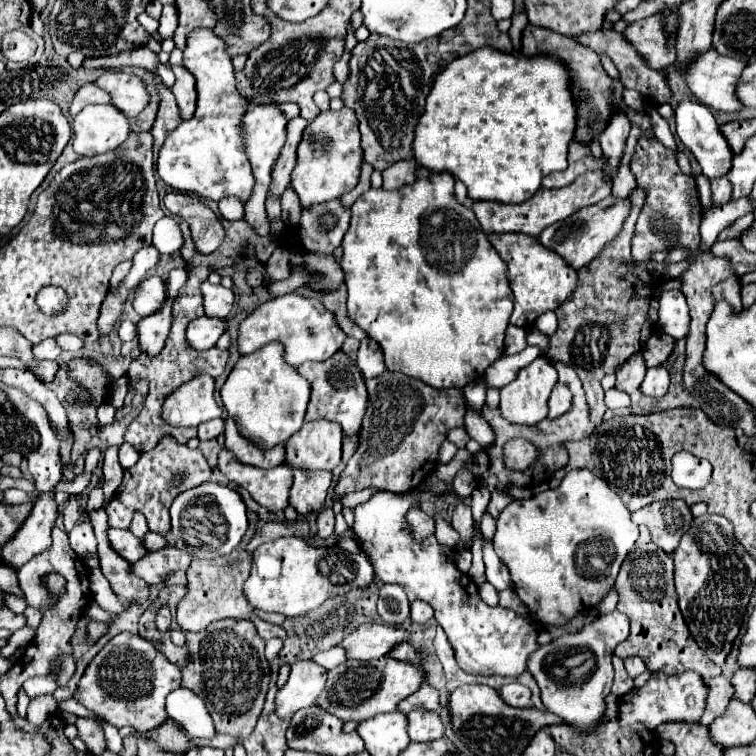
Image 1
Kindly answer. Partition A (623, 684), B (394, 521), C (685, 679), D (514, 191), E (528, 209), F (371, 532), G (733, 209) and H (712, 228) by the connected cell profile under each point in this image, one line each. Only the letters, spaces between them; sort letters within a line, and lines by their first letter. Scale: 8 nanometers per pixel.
A
B F
C
D
E
G H

